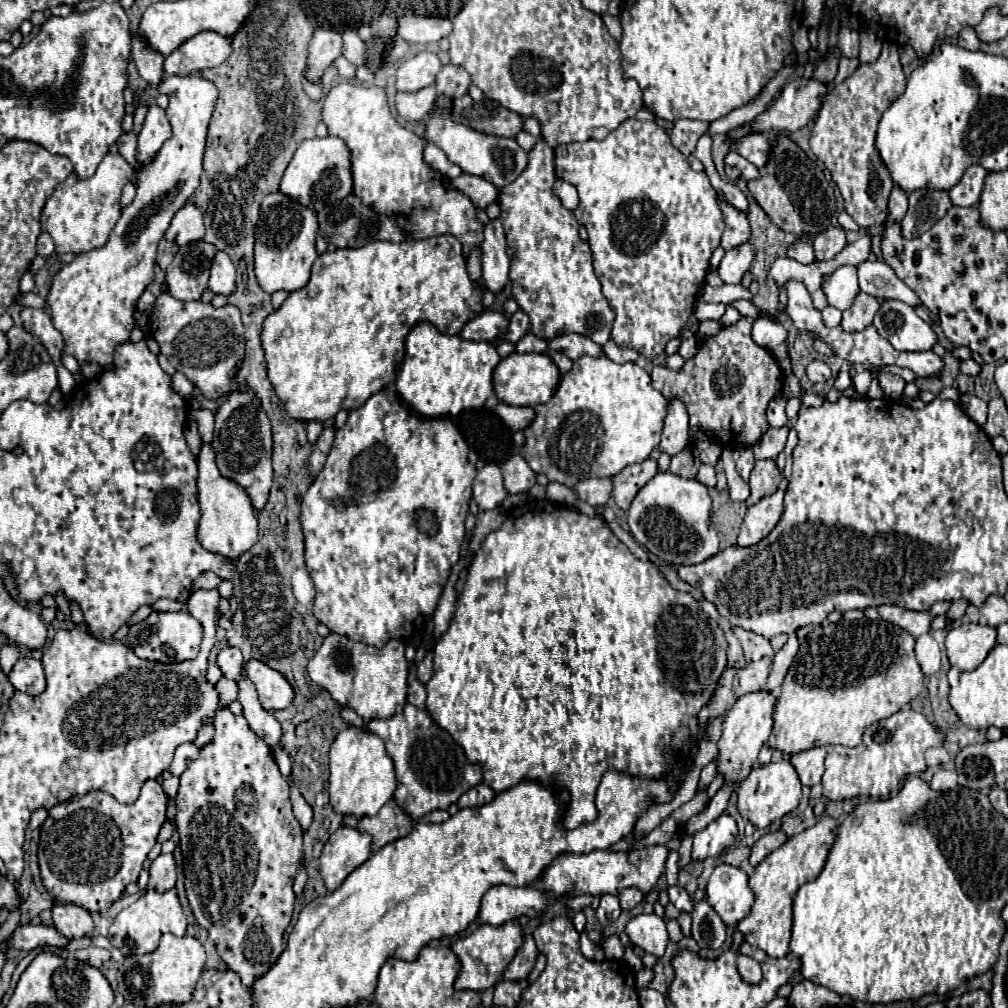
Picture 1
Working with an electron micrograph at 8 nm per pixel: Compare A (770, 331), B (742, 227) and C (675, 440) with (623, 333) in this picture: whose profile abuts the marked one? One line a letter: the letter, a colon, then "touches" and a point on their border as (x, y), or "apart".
A: apart
B: touches (724, 221)
C: apart

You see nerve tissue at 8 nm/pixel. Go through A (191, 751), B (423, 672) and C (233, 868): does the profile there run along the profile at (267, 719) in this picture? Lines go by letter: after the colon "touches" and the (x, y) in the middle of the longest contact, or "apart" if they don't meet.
A: apart
B: apart
C: touches (255, 734)

